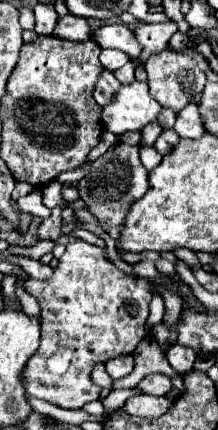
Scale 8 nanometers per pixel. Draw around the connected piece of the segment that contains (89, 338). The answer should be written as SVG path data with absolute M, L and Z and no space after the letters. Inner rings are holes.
M83 240L69 242L65 254L59 258L59 266L49 280L25 280L25 292L33 296L41 306L41 346L23 368L21 376L25 392L67 410L81 410L87 402L99 400L101 390L91 382L91 370L99 362L105 364L115 356L133 354L137 344L147 338L149 302L153 298L151 288L153 286L145 278L133 278L123 274L113 262L103 256L101 248Z

